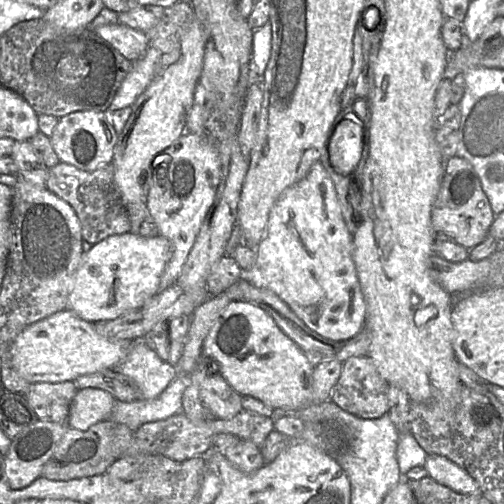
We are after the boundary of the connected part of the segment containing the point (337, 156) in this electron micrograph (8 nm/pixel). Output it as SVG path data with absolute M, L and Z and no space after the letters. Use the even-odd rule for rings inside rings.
M338 124L333 128L327 147L329 160L334 170L341 175L348 175L354 171L361 156L361 143L362 143L362 127L359 125L359 133L361 136L360 144L351 146L348 151L348 129L339 130Z

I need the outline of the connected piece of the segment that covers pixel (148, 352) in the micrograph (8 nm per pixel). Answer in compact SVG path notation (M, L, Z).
M134 339L124 360L115 368L137 386L141 399L158 398L177 378L177 371L162 361L143 339Z

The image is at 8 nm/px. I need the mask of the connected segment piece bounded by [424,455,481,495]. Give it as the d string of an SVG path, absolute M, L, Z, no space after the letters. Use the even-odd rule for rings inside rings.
M429 455L424 468L428 477L459 494L481 493L477 482L463 468L446 457Z

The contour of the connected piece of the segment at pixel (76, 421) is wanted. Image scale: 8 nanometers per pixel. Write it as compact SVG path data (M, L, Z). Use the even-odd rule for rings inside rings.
M100 389L78 390L70 404L68 426L85 431L98 422L110 419L115 401L113 396Z

